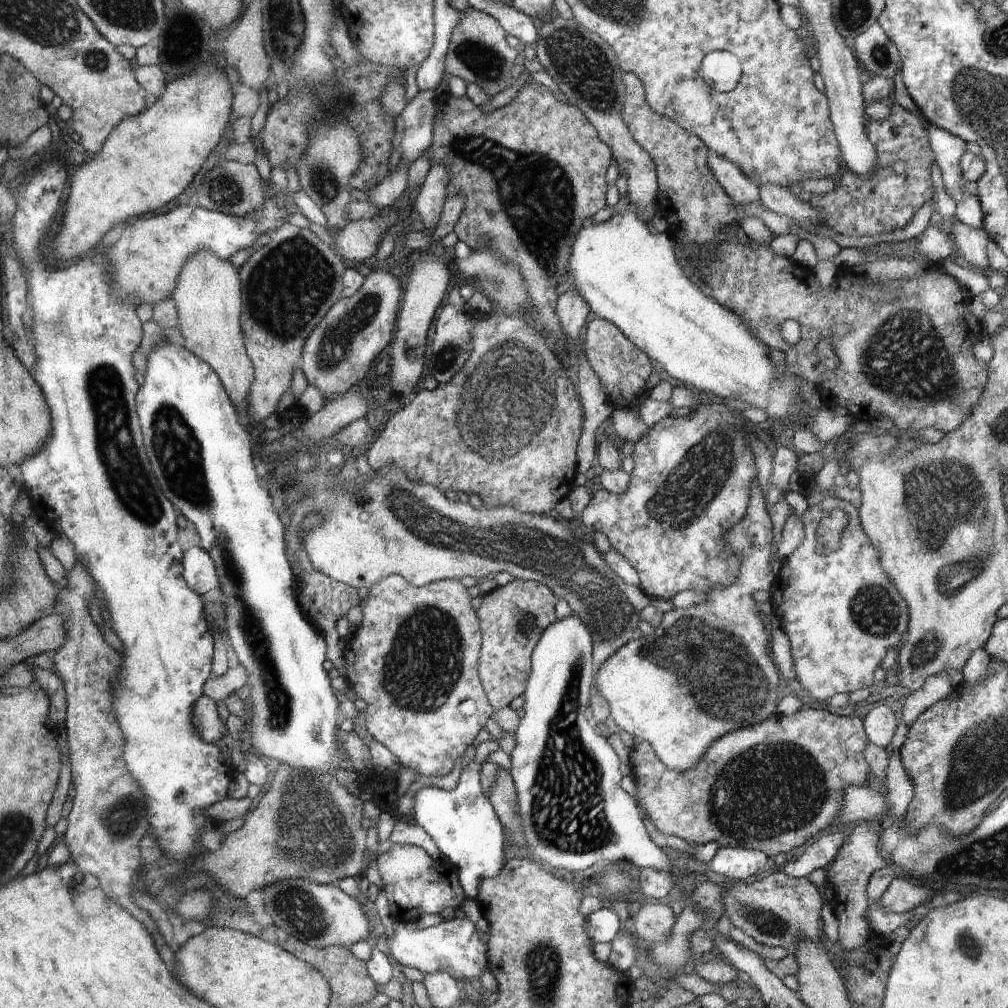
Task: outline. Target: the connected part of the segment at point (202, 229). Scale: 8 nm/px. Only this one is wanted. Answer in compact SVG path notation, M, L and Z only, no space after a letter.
M270 197L264 200L258 212L248 216L230 216L222 212L212 212L200 206L192 208L188 204L178 208L164 210L128 222L120 239L110 245L108 254L116 266L116 276L108 272L112 284L112 294L116 298L125 298L136 304L136 308L149 304L156 308L166 298L172 298L176 290L176 280L186 264L186 260L198 250L210 250L220 260L231 262L238 252L250 252L253 245L264 234L269 237L272 232L290 224L287 219L296 211L296 207L285 206L280 198Z

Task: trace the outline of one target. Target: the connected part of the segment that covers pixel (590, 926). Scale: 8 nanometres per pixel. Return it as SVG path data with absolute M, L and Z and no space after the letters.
M602 907L586 916L586 932L592 946L611 944L619 934L618 930L620 930L620 918L612 908Z

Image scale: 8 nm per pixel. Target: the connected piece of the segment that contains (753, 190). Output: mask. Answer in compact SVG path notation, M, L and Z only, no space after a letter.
M710 152L708 166L710 166L710 172L714 174L714 178L718 180L718 184L721 184L724 192L732 198L739 209L746 204L762 204L759 186L750 182L736 164Z

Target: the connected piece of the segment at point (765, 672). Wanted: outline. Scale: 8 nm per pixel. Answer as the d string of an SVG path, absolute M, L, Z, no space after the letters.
M757 480L752 482L750 486L750 502L748 502L748 510L746 510L746 516L744 520L734 524L726 534L724 534L724 542L726 546L732 550L732 554L738 558L738 576L736 576L736 582L732 582L730 586L714 586L706 592L706 600L698 605L688 606L684 609L672 609L669 612L663 613L663 619L658 628L655 628L654 634L649 636L643 636L642 638L632 639L628 641L624 646L620 646L616 652L612 652L612 656L597 668L597 671L593 674L592 691L595 695L596 692L600 692L600 696L608 702L608 708L613 720L616 722L620 730L628 732L630 736L636 736L636 740L645 741L650 744L657 754L658 758L662 761L662 764L668 766L675 772L686 772L690 768L696 768L696 764L704 758L704 754L708 752L708 748L712 746L714 740L722 738L724 734L730 734L738 728L752 726L758 724L758 722L764 722L766 718L770 718L772 714L777 714L776 706L781 698L778 693L778 682L780 682L780 672L778 667L774 664L769 643L771 636L769 634L769 627L763 614L758 610L756 606L756 600L752 598L752 592L756 590L768 590L772 588L774 584L774 575L771 573L770 566L772 557L774 556L774 545L772 544L772 522L770 521L770 514L766 510L766 499L762 494L762 488L758 484Z

